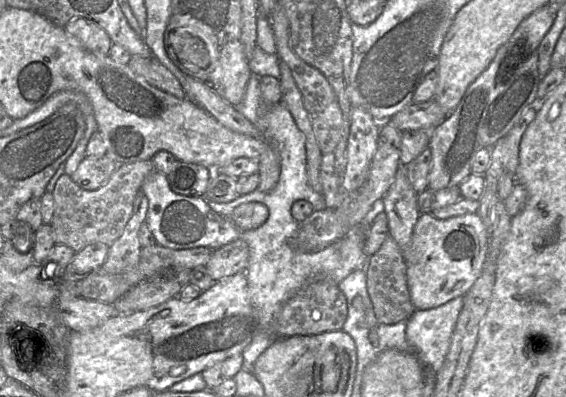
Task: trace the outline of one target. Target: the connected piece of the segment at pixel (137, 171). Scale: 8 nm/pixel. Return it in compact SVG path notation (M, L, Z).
M151 159L123 164L103 186L92 191L82 189L69 175L62 174L52 192L54 197L54 212L50 224L54 231L55 243L66 245L76 253L93 243L104 243L110 246L123 233L127 222L132 216L135 197L141 190L144 180L154 170L155 167Z

